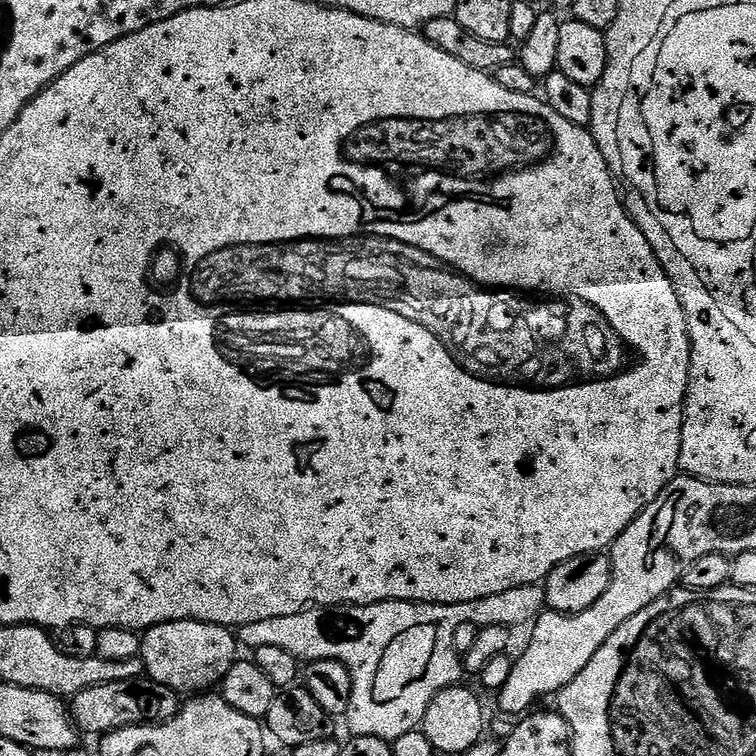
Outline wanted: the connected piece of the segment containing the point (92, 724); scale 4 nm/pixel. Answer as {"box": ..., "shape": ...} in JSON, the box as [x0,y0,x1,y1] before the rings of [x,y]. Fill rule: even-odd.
{"box":[70,678,182,738],"shape":[[[147,678],[138,680],[127,680],[126,682],[106,682],[102,686],[90,686],[90,690],[82,690],[82,694],[71,697],[70,711],[72,721],[77,729],[85,737],[96,736],[103,738],[114,730],[122,730],[126,726],[135,724],[165,724],[170,718],[174,718],[180,713],[182,703],[181,693],[176,692],[170,686],[162,686],[162,682],[154,682]]]}

